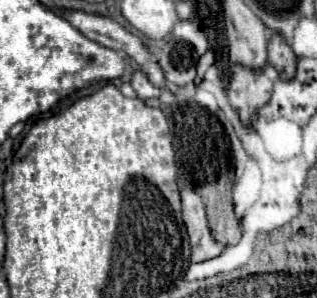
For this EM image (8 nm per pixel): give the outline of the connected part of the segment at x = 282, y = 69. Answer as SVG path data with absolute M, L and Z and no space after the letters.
M273 34L269 42L269 64L277 70L281 80L291 80L295 76L297 58L293 56L289 44L285 44L285 40L281 40L277 34Z

